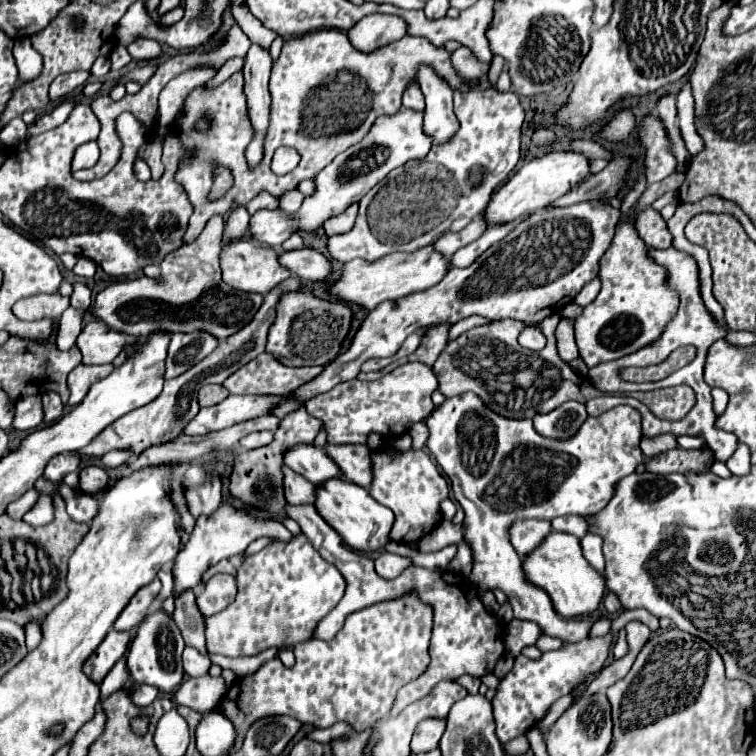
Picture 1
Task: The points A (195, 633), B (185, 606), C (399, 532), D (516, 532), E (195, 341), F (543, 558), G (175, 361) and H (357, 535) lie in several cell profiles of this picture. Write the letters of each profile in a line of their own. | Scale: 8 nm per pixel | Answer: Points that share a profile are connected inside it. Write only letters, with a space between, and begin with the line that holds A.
A B
C
D
E G
F
H

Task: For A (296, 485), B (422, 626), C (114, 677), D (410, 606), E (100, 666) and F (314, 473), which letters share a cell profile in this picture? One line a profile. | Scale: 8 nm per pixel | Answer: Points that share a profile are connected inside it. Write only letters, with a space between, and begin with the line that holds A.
A
B D
C
E
F

